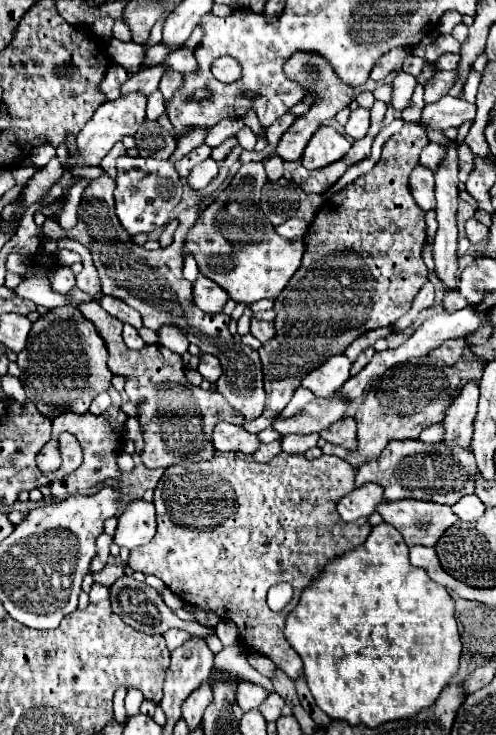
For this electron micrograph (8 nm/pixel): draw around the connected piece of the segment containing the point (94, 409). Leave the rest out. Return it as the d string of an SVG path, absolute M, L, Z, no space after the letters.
M100 393L100 395L92 401L92 405L90 405L90 413L98 415L98 413L104 413L108 407L110 407L110 395L108 395L108 393Z

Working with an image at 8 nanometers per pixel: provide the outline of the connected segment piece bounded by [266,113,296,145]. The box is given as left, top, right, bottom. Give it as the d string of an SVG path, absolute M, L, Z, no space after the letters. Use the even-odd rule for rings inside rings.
M286 113L282 115L280 119L276 119L276 123L272 123L268 129L266 129L266 137L268 137L268 143L276 145L280 141L280 137L288 131L288 127L296 121L296 115L294 113Z

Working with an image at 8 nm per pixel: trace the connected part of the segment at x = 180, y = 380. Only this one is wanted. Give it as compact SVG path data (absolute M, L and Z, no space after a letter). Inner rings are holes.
M96 301L80 303L80 313L96 325L106 349L108 367L114 375L126 377L126 393L130 401L138 405L138 421L144 427L146 453L142 453L142 463L150 469L170 467L180 461L206 461L214 457L212 429L220 421L242 425L244 417L234 415L234 409L224 401L218 391L206 391L194 387L184 377L182 357L164 349L160 343L146 345L142 351L132 351L122 341L122 323L108 315Z

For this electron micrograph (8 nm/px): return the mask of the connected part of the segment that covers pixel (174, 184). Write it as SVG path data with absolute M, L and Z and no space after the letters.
M124 155L116 161L116 169L118 169L116 189L114 189L116 215L118 215L120 225L126 229L126 233L130 237L140 235L140 233L148 235L150 231L154 231L158 227L164 227L170 219L172 209L180 203L180 197L182 197L182 179L178 177L174 165L170 161L158 161L158 159L152 159L152 157L128 157L128 155Z

